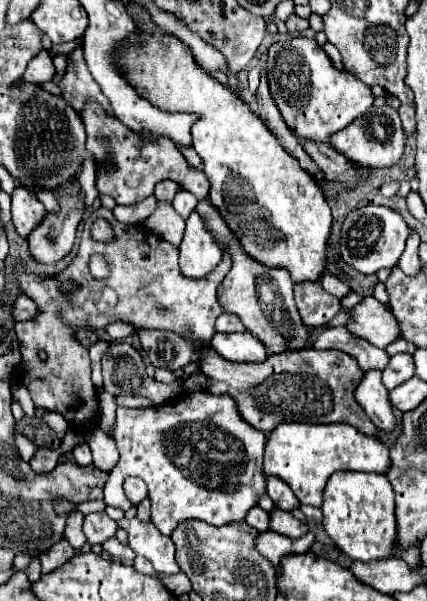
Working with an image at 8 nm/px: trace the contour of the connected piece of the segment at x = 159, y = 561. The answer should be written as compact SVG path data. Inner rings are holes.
M122 519L120 529L128 533L128 545L136 551L136 555L146 557L152 561L154 569L160 573L178 573L178 565L174 561L174 543L170 537L164 537L152 521L140 521L134 519Z

